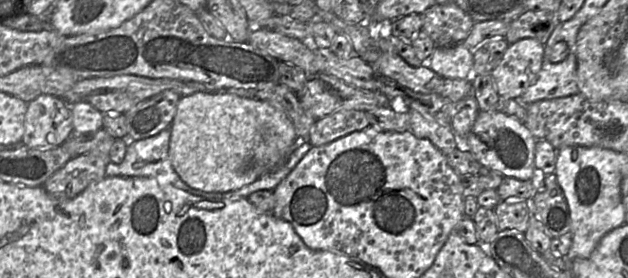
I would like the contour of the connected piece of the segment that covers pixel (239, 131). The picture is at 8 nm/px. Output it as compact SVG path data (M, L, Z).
M228 92L181 97L171 124L170 162L191 188L206 193L238 190L275 169L300 141L290 119L270 103Z

